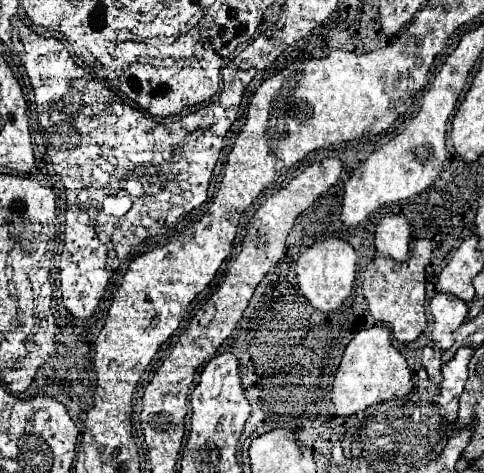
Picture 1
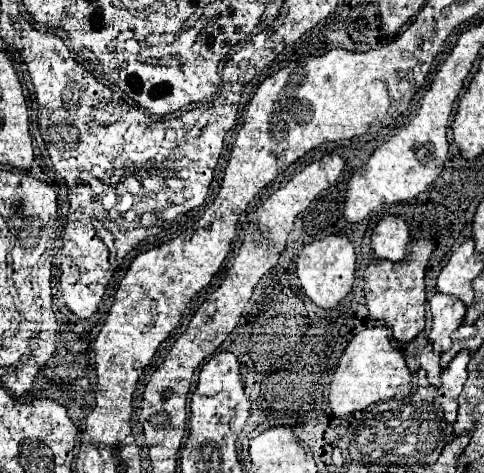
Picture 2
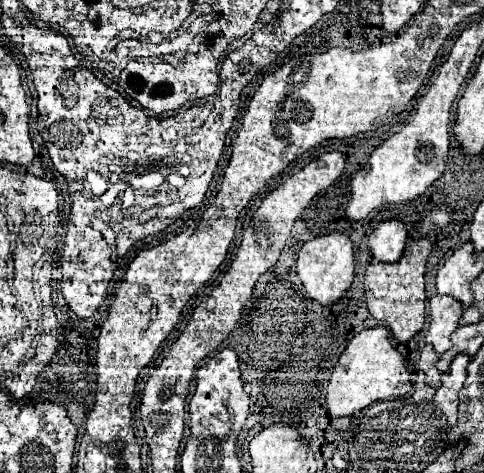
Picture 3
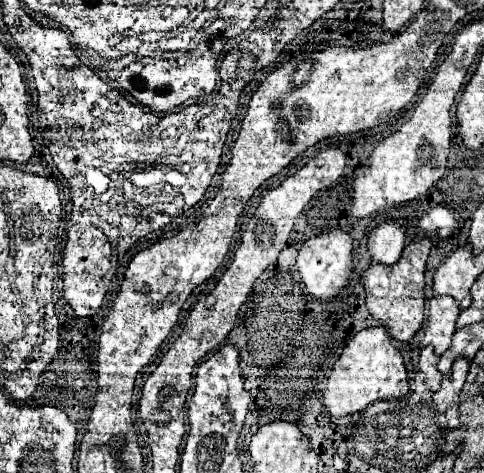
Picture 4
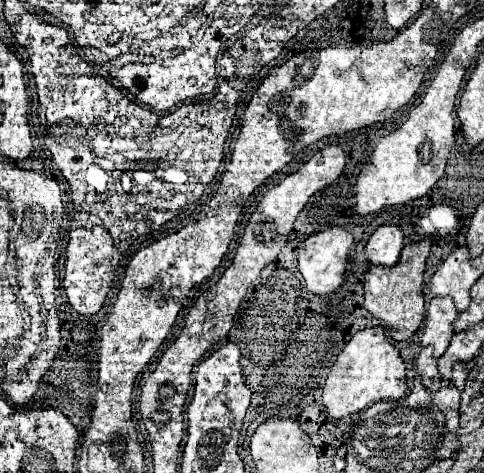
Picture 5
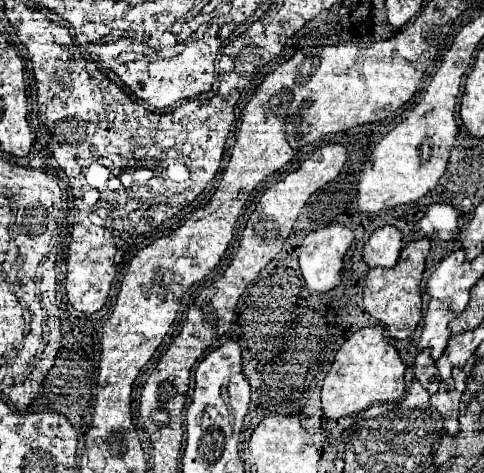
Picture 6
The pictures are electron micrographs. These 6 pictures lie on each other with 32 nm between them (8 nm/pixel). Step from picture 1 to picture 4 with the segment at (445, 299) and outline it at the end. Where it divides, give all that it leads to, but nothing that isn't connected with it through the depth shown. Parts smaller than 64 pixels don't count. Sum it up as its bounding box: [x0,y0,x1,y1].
[424,296,460,356]

